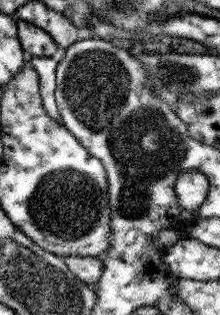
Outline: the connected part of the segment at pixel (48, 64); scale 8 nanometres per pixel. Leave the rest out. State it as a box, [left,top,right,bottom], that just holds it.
[25,55,62,125]

